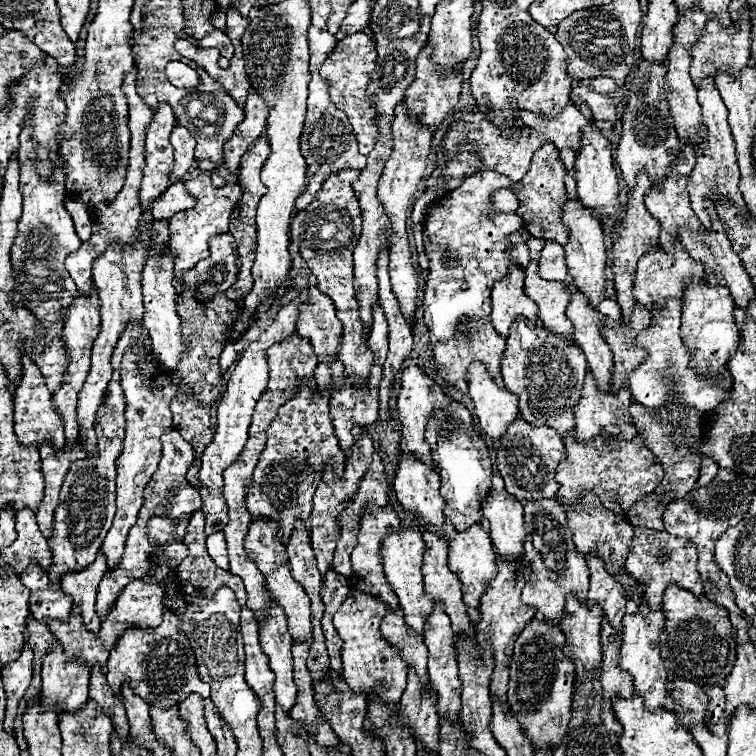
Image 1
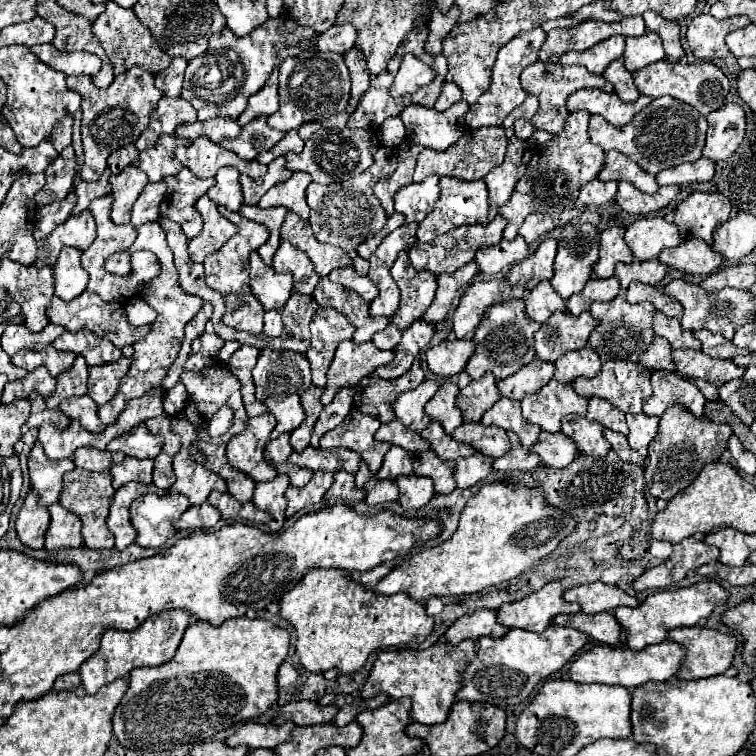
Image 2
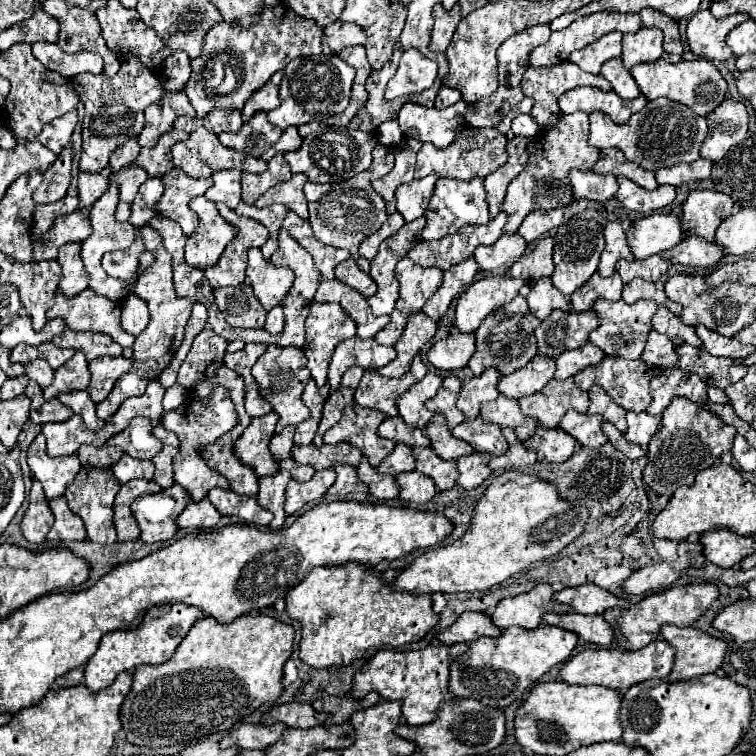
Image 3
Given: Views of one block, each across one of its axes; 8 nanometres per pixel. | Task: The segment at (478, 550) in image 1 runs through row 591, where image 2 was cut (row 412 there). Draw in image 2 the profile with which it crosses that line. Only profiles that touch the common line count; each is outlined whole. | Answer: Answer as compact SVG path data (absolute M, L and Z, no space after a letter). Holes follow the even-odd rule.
M484 374L480 380L472 380L458 392L456 406L462 410L464 422L480 422L482 414L490 410L498 398L500 392L496 388L494 374Z

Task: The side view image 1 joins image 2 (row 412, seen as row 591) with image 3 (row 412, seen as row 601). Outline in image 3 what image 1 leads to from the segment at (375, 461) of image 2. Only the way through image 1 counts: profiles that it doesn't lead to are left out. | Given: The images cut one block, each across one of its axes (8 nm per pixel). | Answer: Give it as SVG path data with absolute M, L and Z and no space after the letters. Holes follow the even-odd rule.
M352 402L346 406L340 422L324 434L324 444L334 446L340 442L348 442L368 458L372 468L376 468L382 458L386 458L396 446L392 440L384 440L378 436L378 426L382 420L384 414L380 414L378 410L362 408Z

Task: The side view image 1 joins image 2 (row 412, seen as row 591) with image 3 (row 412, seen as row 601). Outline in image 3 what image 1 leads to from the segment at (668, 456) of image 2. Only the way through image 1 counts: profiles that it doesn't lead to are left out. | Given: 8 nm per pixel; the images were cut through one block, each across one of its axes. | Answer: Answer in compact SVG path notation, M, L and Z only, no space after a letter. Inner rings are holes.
M674 398L662 412L662 422L650 440L644 468L644 482L658 494L670 498L678 488L694 484L698 472L720 462L720 454L732 448L736 436L734 426L722 424L708 406L696 406L688 398Z

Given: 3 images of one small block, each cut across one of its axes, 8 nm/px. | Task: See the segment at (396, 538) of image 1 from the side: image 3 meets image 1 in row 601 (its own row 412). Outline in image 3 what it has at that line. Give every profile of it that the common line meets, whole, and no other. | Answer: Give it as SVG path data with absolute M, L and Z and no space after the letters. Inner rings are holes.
M428 372L424 376L424 380L420 380L418 384L414 384L408 392L404 392L402 396L398 396L398 412L402 416L402 420L408 426L416 426L416 428L424 428L424 424L432 418L432 412L428 412L428 408L424 406L424 402L428 398L432 398L438 388L442 386L442 378L438 374Z

